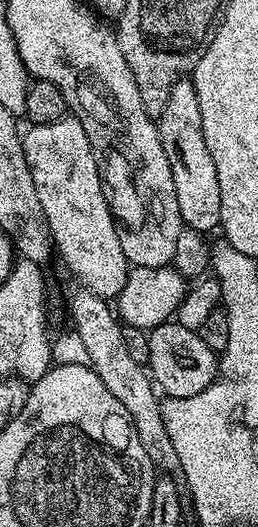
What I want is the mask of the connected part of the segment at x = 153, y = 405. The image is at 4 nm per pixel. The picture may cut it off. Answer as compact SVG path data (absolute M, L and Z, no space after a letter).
M78 290L67 299L67 307L71 310L70 326L85 344L87 362L91 370L97 373L97 377L101 377L105 389L109 389L109 393L113 393L113 397L117 397L117 401L121 401L121 405L129 409L133 429L137 429L137 437L141 437L141 445L145 445L145 453L149 453L152 464L163 473L178 472L180 468L177 449L173 449L173 441L169 441L169 433L165 429L160 392L148 368L135 360L135 355L123 336L124 324L117 318L108 300L97 297L89 290Z

